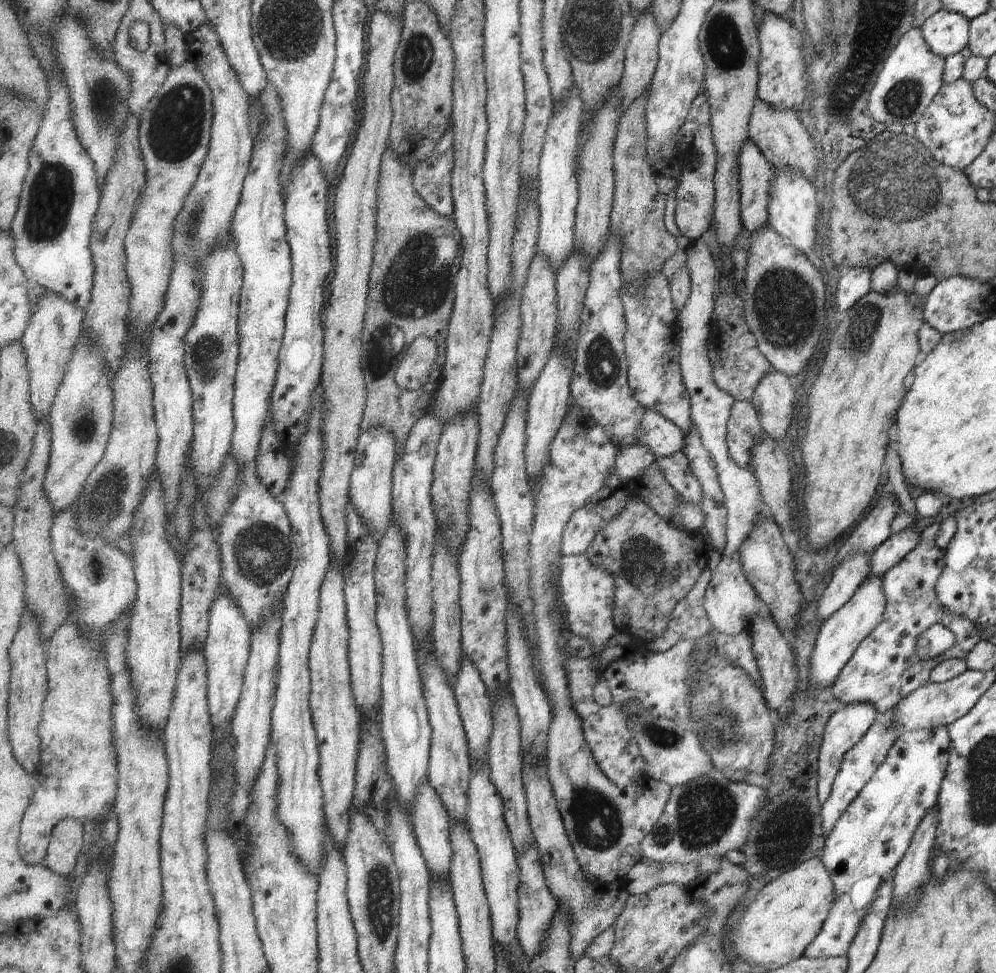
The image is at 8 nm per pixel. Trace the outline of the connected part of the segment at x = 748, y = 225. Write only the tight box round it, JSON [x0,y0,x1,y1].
[737,138,773,234]

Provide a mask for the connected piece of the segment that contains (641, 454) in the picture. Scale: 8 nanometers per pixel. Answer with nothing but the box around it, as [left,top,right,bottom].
[616,445,656,482]

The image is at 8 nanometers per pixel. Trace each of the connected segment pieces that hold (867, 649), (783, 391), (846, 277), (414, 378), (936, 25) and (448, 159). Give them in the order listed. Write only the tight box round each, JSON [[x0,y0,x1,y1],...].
[[831,522,980,713],[750,370,794,446],[835,267,871,311],[397,336,437,390],[918,9,969,56],[414,119,456,220]]

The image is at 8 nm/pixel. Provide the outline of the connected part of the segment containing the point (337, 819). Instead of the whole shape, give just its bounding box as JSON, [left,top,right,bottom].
[309,564,361,850]

